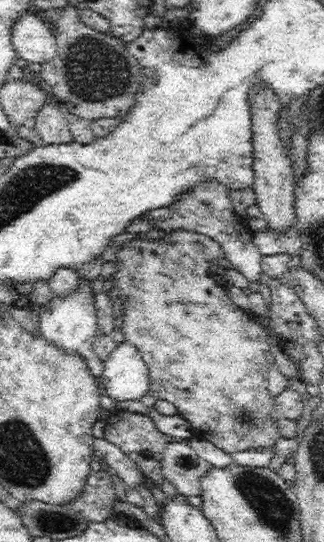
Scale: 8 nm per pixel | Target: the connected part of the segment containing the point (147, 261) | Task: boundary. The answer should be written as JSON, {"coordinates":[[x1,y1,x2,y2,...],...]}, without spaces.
{"coordinates":[[169,232,161,240,147,240,142,235,135,235,129,244,125,244,117,252,117,260,113,261,117,271,112,275,113,283,115,287,119,288,119,297,123,301,123,315,121,318,124,340,137,347,149,368,150,386,147,394,150,397,161,398,174,404,178,413,189,421,193,430,205,432,205,440,212,442,217,448,221,448,221,450,229,454,232,452,275,447,275,443,281,436,276,423,276,417,279,413,275,410,274,398,268,389,268,371,271,366,267,361,267,352,269,352,268,331,265,323,257,324,249,311,241,310,241,308,231,302,226,293,226,286,223,286,223,276,216,276,209,269,214,267,213,260,224,260,222,247,214,238,198,234,197,232]]}

